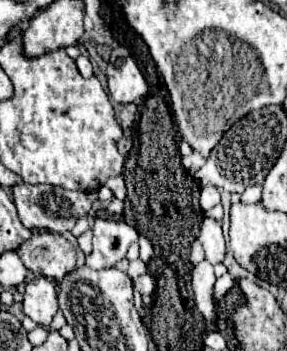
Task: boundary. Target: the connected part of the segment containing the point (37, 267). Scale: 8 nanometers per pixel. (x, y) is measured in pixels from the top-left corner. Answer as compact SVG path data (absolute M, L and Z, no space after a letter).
M33 231L31 239L21 243L17 255L29 271L55 281L75 269L75 247L59 233Z

